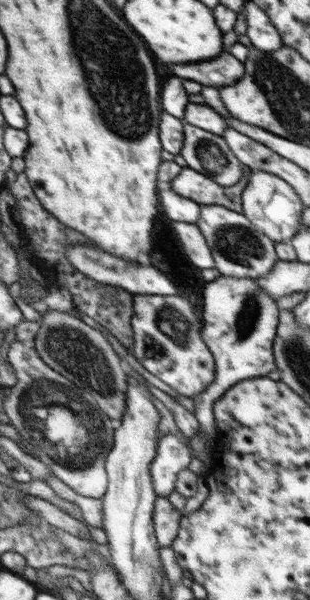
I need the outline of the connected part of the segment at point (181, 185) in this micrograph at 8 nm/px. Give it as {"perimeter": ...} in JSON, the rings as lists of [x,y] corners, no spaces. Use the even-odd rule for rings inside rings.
{"perimeter":[[[245,166],[237,184],[224,186],[215,183],[206,174],[185,167],[173,181],[170,181],[168,186],[181,197],[186,197],[199,205],[220,205],[242,213],[242,193],[252,172]]]}

